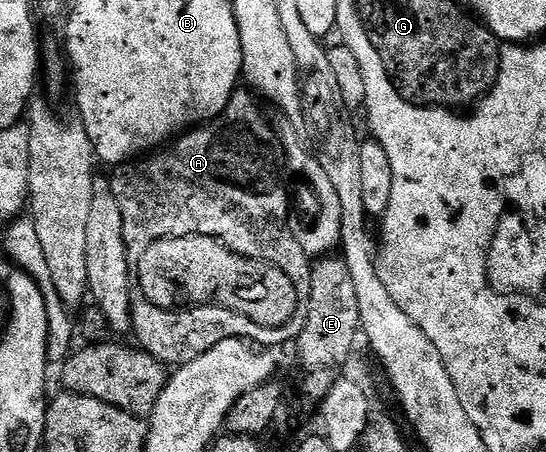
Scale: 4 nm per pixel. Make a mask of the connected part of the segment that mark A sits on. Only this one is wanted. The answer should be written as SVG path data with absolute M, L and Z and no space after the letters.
M236 90L226 109L210 123L202 124L178 136L174 142L156 150L150 157L116 166L115 175L110 176L111 192L117 197L117 203L121 208L125 237L128 241L143 239L142 241L147 243L156 243L162 239L190 235L213 237L247 259L268 263L281 269L297 289L298 308L285 325L265 327L244 314L215 304L174 309L153 305L142 297L136 298L131 305L131 331L139 338L138 346L171 369L178 369L189 361L197 361L201 353L209 353L213 346L219 345L225 339L245 339L263 349L277 349L279 345L289 341L296 342L305 329L306 318L309 317L313 263L311 257L301 248L298 234L291 229L289 223L289 193L287 183L283 180L285 151L281 146L280 136L275 136L266 113L259 108L260 100L250 90L243 90Z

